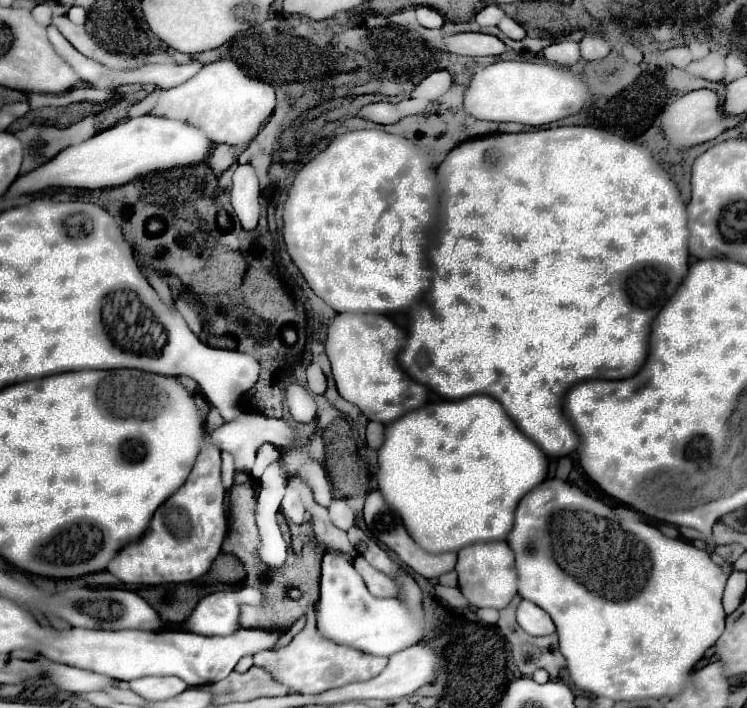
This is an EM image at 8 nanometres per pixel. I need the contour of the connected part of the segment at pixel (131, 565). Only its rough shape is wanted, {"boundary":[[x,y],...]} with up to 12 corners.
{"boundary":[[221,452],[107,570],[123,584],[191,582],[227,534]]}

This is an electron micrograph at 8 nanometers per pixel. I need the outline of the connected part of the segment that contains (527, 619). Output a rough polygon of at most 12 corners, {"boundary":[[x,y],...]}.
{"boundary":[[521,600],[517,622],[531,636],[555,634],[537,604]]}

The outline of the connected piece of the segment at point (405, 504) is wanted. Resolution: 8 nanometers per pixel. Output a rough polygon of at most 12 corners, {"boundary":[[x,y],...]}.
{"boundary":[[499,402],[385,426],[377,484],[433,554],[505,540],[547,456]]}

